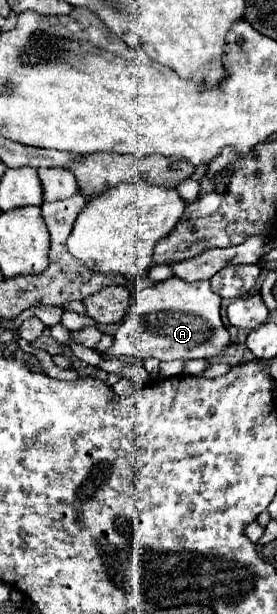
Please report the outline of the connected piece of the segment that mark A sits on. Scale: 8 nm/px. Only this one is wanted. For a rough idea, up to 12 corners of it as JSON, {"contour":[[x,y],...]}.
{"contour":[[210,282],[138,292],[108,354],[216,360],[230,334]]}

